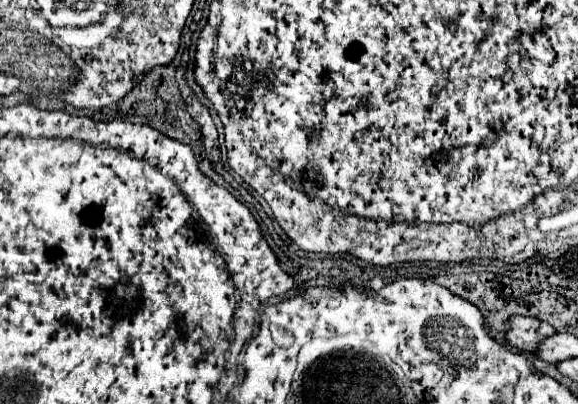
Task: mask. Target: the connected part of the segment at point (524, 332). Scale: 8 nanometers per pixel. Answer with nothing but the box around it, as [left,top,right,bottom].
[507,315,557,353]

